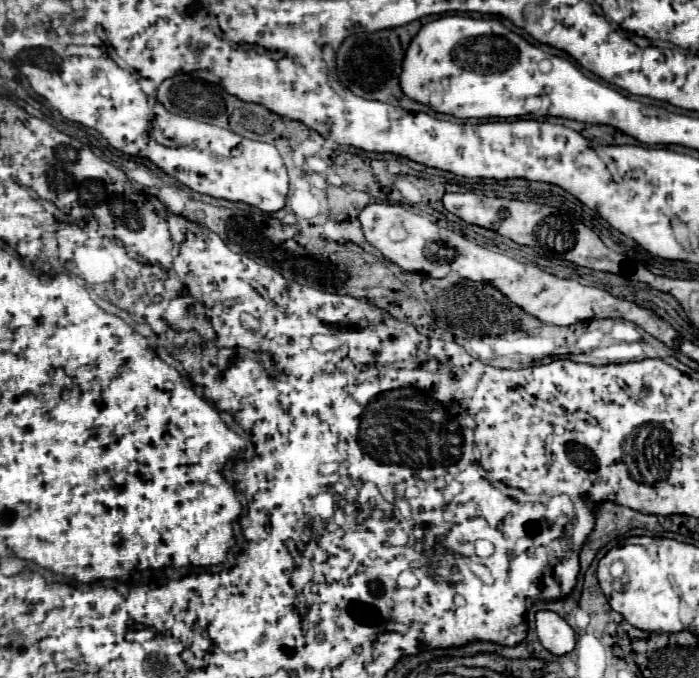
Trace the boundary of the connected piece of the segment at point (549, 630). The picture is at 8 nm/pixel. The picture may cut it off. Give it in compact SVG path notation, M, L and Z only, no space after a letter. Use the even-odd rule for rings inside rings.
M554 612L536 614L536 632L542 646L554 656L566 656L576 646L576 632Z

